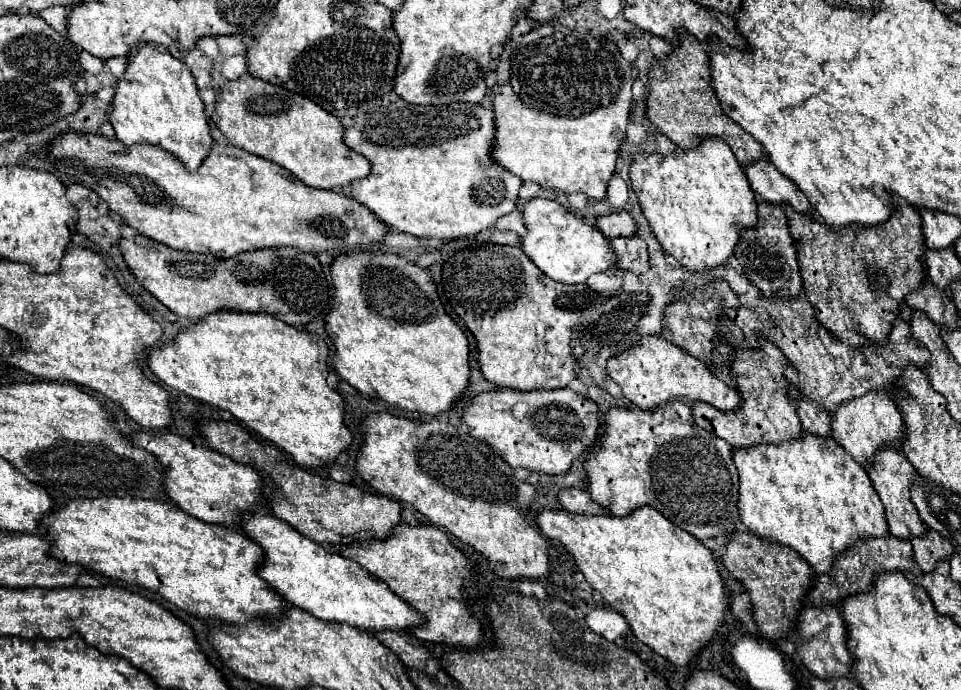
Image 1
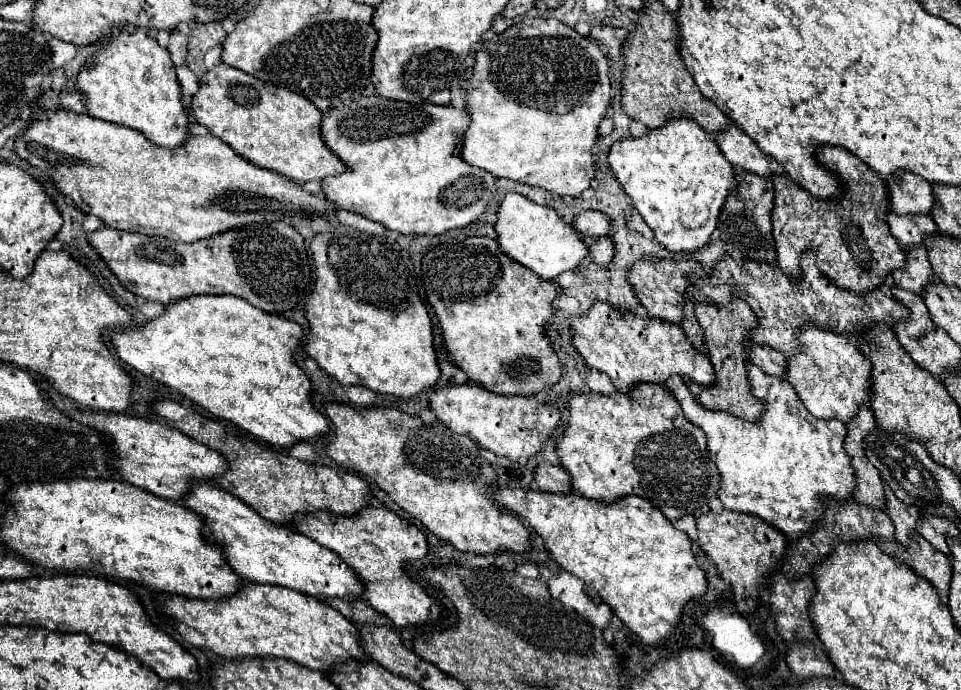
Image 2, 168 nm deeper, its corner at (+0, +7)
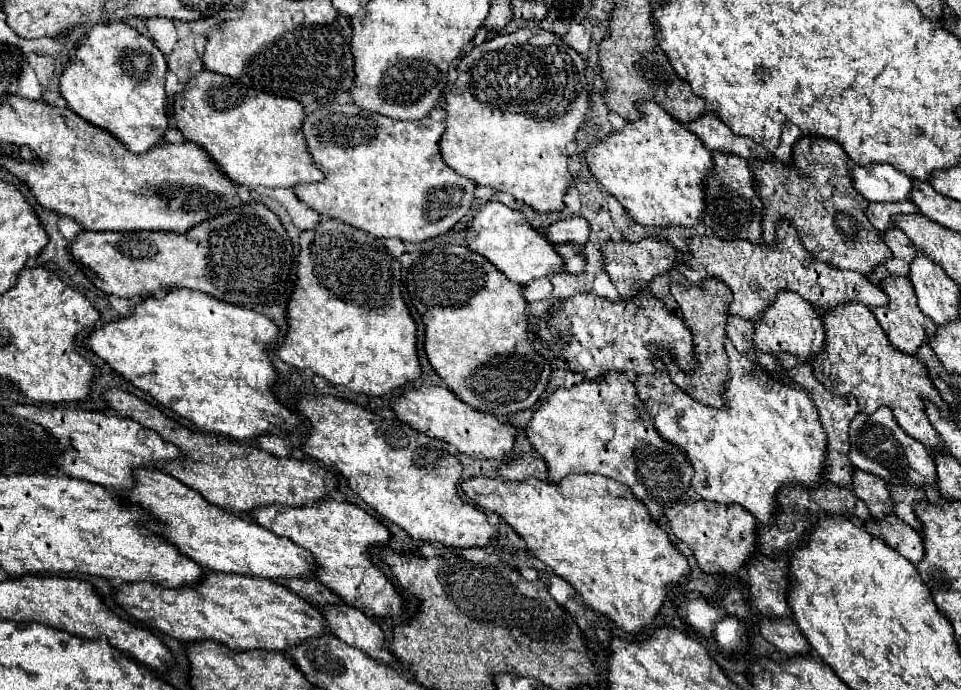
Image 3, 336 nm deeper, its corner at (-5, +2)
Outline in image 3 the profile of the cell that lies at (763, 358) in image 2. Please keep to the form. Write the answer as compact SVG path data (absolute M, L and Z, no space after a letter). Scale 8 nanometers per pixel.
M728 314L726 336L734 342L734 346L740 352L744 352L752 362L756 362L756 348L752 346L752 334L754 334L754 326L750 320Z

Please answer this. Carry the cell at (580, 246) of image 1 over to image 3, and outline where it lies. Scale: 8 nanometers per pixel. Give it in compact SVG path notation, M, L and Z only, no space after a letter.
M486 202L478 208L466 232L466 248L476 254L484 254L490 264L494 264L506 278L516 284L526 284L534 278L548 276L550 272L562 270L564 262L554 252L552 242L538 234L524 218L522 212L512 210L500 202Z

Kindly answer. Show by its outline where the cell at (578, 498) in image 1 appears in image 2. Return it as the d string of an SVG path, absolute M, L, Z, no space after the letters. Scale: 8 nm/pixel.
M539 463L537 465L535 483L539 489L549 491L549 493L561 493L561 495L573 493L569 473L565 473L563 467L553 467L551 463Z

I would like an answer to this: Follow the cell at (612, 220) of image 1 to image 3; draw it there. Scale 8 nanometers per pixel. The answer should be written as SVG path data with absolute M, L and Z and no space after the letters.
M574 216L574 218L550 224L542 234L546 234L546 238L554 244L574 242L582 246L588 240L588 222L582 216Z

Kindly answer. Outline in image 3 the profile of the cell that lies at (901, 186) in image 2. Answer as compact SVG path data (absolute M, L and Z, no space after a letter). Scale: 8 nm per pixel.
M888 164L852 166L850 178L868 202L904 202L912 190L912 180Z

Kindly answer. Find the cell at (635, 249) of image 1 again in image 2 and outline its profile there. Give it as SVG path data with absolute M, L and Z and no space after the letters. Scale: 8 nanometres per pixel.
M585 237L585 243L591 249L591 261L597 265L609 265L613 261L613 253L615 253L615 245L613 241L609 241L609 237Z

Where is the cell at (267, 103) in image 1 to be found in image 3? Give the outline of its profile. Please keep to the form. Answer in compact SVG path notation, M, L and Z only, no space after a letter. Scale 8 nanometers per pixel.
M202 70L176 96L172 116L184 138L204 148L208 158L234 184L248 188L290 188L324 178L314 166L300 132L304 118L302 104L292 98L260 94L232 78Z

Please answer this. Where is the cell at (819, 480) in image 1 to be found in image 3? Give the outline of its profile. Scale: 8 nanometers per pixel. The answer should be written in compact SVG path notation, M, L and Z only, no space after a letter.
M726 338L724 350L728 354L728 378L722 394L722 404L726 406L722 408L712 408L690 398L672 384L660 360L654 360L656 374L642 374L632 382L658 434L688 456L694 468L690 488L710 502L740 504L756 522L768 524L776 510L774 494L780 486L802 482L814 488L824 480L826 434L812 400L804 392L780 384L774 374L762 370L760 364L752 364L734 348L730 338Z

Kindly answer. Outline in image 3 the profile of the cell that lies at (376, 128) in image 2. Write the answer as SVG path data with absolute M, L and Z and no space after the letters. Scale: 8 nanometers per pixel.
M350 100L350 104L346 106L346 102L338 102L338 106L314 106L314 110L306 110L306 118L302 120L302 134L306 138L306 144L308 144L308 150L310 150L310 156L314 160L314 164L322 170L324 174L324 180L322 182L316 182L316 184L300 184L294 190L296 198L302 200L306 206L310 206L312 210L316 210L320 216L328 216L328 218L336 218L336 220L342 220L342 222L348 222L350 226L366 232L366 234L372 234L376 238L400 238L404 242L422 242L422 240L428 240L432 236L440 236L440 234L446 234L472 206L472 192L474 192L474 182L472 180L466 180L464 176L456 174L450 166L444 164L442 156L440 156L440 148L438 148L438 142L442 138L442 132L444 132L444 122L434 122L430 118L422 118L422 120L392 120L388 116L382 116L382 114L374 114L374 112L366 112L366 110L360 110L358 106L354 106L354 102Z

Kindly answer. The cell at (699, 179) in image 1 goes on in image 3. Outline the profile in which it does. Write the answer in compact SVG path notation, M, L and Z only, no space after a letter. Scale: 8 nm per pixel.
M638 102L638 110L642 110L642 118L628 122L620 132L612 132L602 138L598 144L588 146L584 150L586 164L598 184L612 194L634 218L638 224L646 228L658 226L694 226L698 218L704 214L704 176L712 170L712 152L702 144L702 140L684 128L680 122L670 118L660 106L654 102Z

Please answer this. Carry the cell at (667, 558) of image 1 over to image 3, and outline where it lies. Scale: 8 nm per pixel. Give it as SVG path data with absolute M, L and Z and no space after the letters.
M572 474L564 482L552 484L546 480L526 478L520 482L506 482L498 478L472 476L460 482L462 492L482 510L496 512L508 526L526 542L528 550L544 562L552 572L564 578L580 596L582 602L612 618L624 632L640 632L652 624L660 606L666 600L666 584L680 582L690 574L686 558L672 546L668 534L652 522L646 506L634 498L628 486L622 482L598 476L598 474Z

